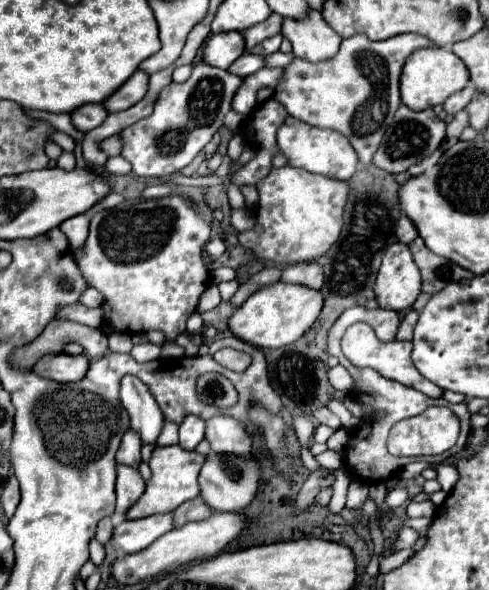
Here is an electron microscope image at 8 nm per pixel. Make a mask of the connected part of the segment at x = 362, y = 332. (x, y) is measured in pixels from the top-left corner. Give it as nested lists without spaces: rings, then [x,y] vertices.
[[[354,324],[346,330],[344,338],[342,338],[342,352],[346,354],[346,358],[354,364],[354,366],[370,366],[374,370],[378,370],[384,378],[390,378],[390,380],[396,380],[404,386],[410,386],[414,390],[420,390],[422,394],[430,396],[430,398],[440,398],[442,396],[442,388],[432,384],[430,380],[424,380],[424,376],[420,376],[420,372],[416,370],[416,366],[412,364],[412,342],[398,342],[398,340],[392,340],[392,342],[380,342],[376,340],[374,336],[374,330],[368,326],[368,324]]]

